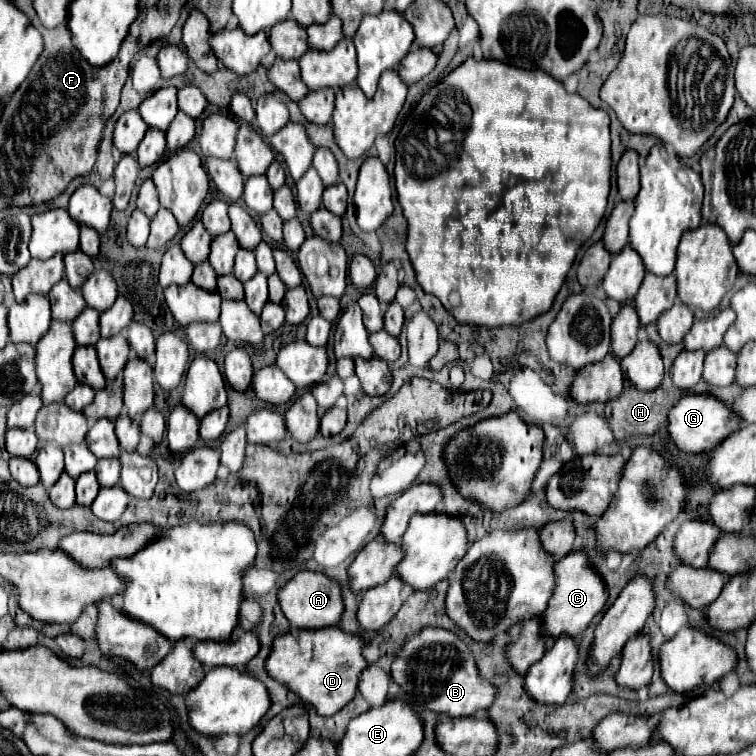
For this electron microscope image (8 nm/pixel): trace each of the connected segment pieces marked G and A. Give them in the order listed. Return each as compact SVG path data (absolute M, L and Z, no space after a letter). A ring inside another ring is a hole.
M687 393L681 397L681 401L669 411L669 435L673 443L689 453L701 453L701 451L711 451L725 439L725 435L731 435L737 431L741 423L733 419L733 411L729 411L729 405L717 399L715 395L697 395L697 393Z
M299 571L279 591L279 605L285 617L289 619L289 623L299 629L321 629L321 627L337 625L345 611L339 581L327 577L325 573L317 573L317 571Z

